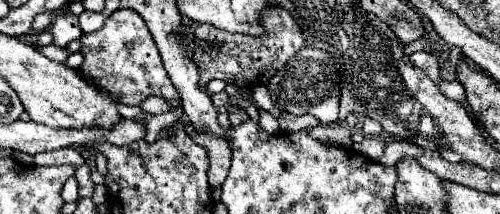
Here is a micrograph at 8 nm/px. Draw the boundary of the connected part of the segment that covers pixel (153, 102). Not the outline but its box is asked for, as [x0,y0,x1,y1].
[140,96,172,115]

